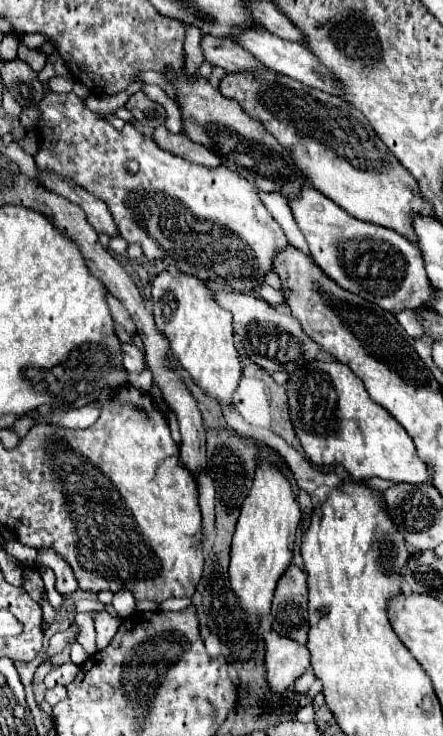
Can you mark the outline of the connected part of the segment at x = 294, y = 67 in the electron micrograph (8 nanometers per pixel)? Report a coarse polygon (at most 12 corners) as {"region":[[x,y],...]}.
{"region":[[266,29],[236,43],[268,69],[344,97],[342,81],[302,43]]}

